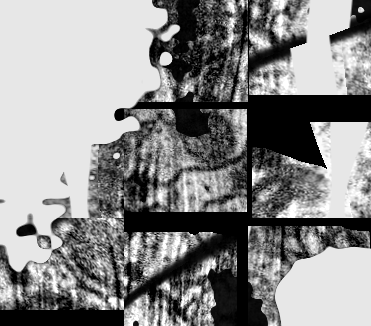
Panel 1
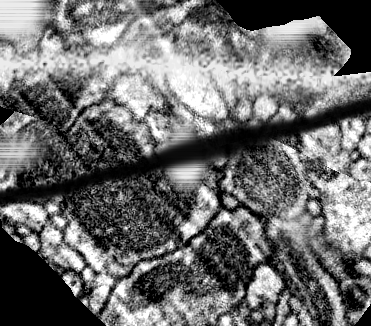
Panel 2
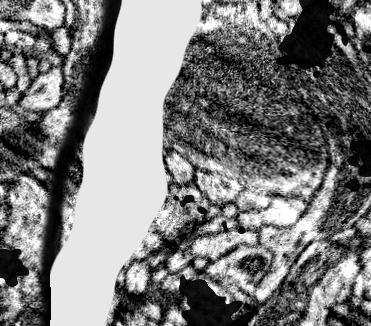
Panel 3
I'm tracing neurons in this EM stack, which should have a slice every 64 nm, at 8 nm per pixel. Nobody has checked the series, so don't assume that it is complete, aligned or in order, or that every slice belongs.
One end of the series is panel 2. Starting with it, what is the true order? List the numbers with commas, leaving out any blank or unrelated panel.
2, 3, 1

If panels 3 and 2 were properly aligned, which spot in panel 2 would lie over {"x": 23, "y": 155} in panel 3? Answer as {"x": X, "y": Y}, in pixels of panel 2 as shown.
{"x": 320, "y": 252}

